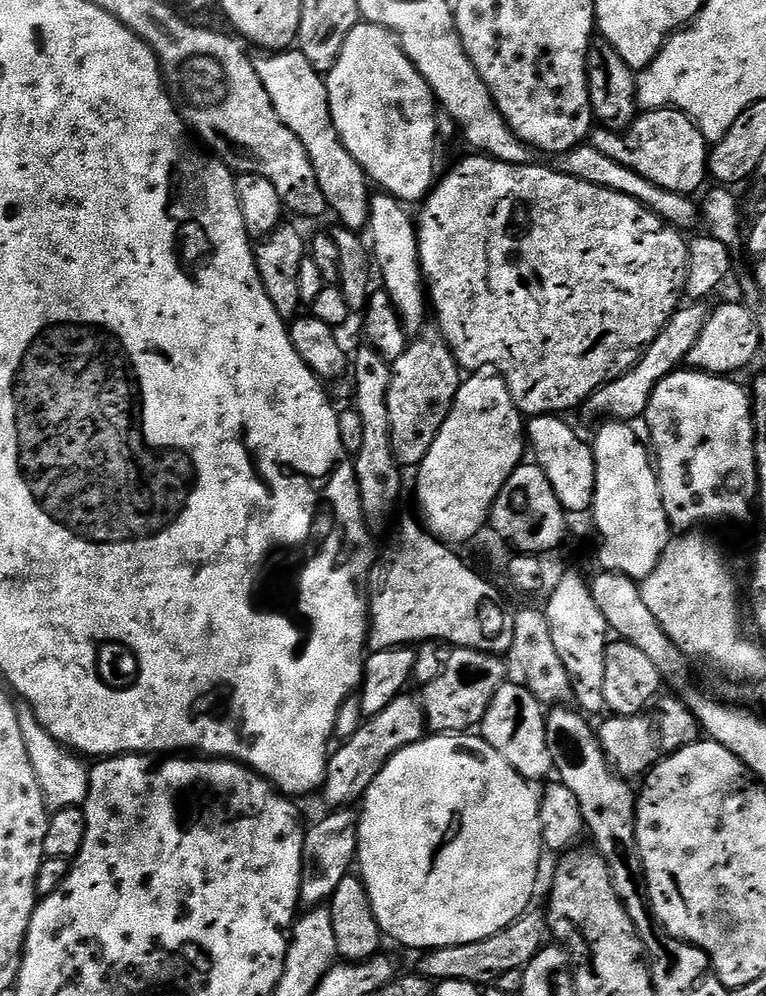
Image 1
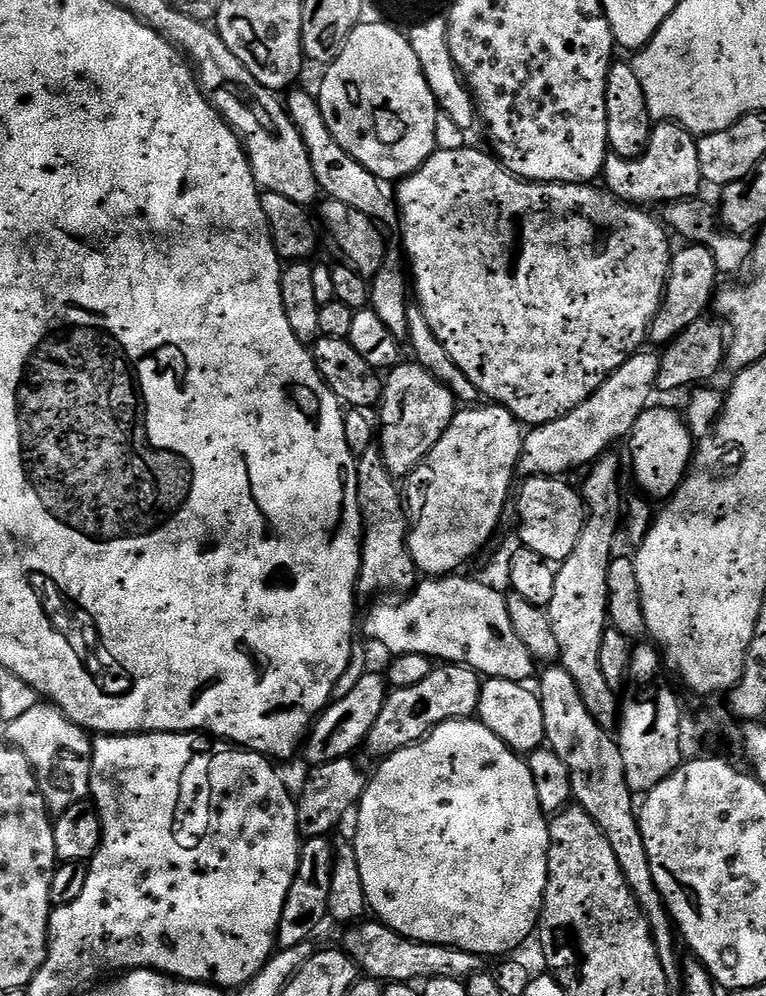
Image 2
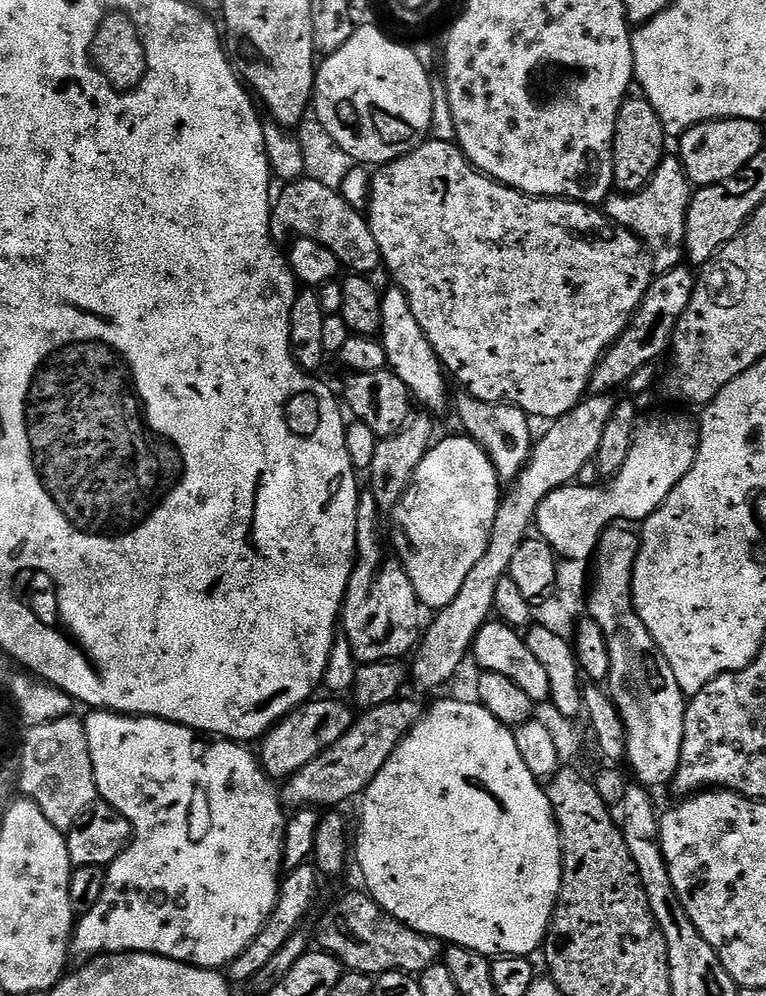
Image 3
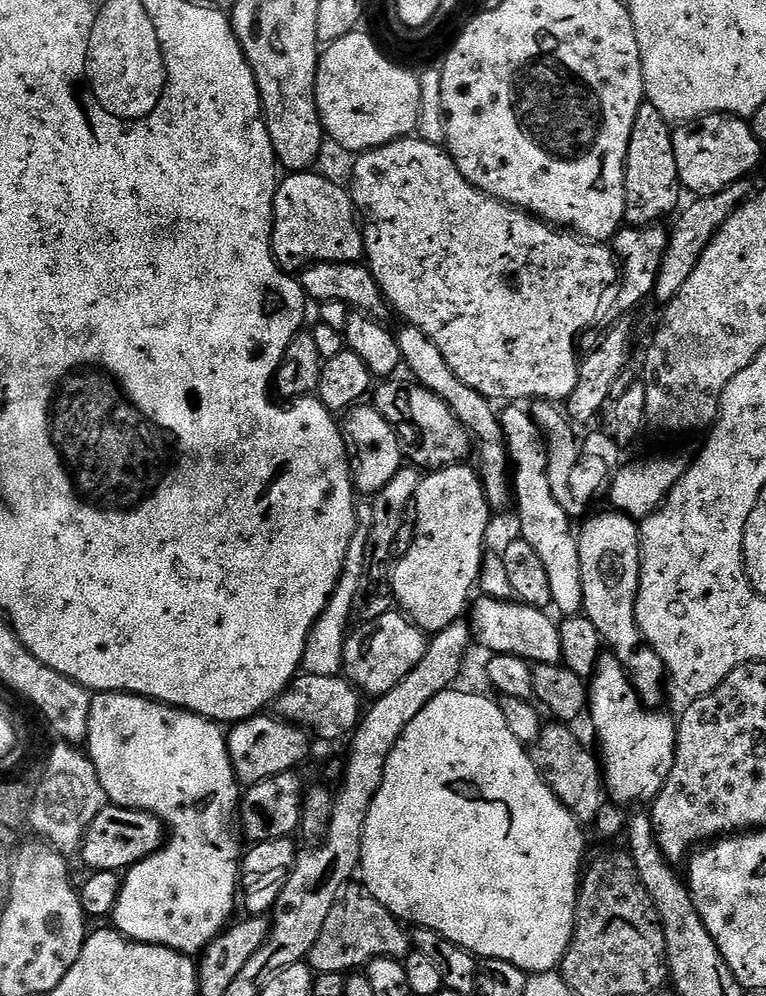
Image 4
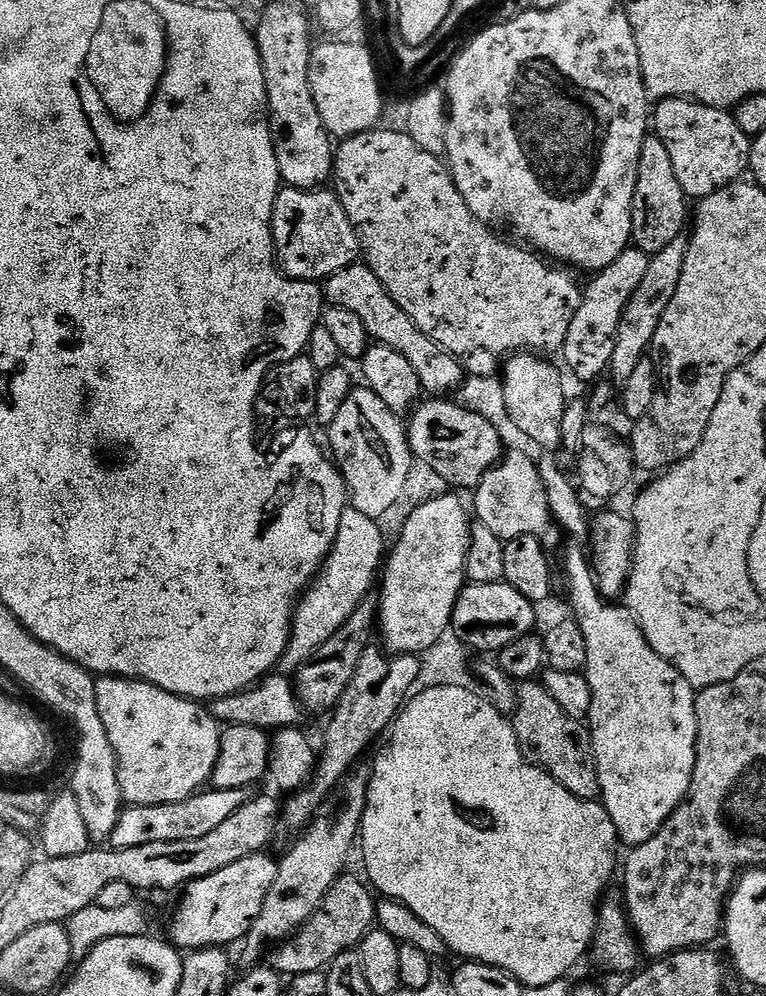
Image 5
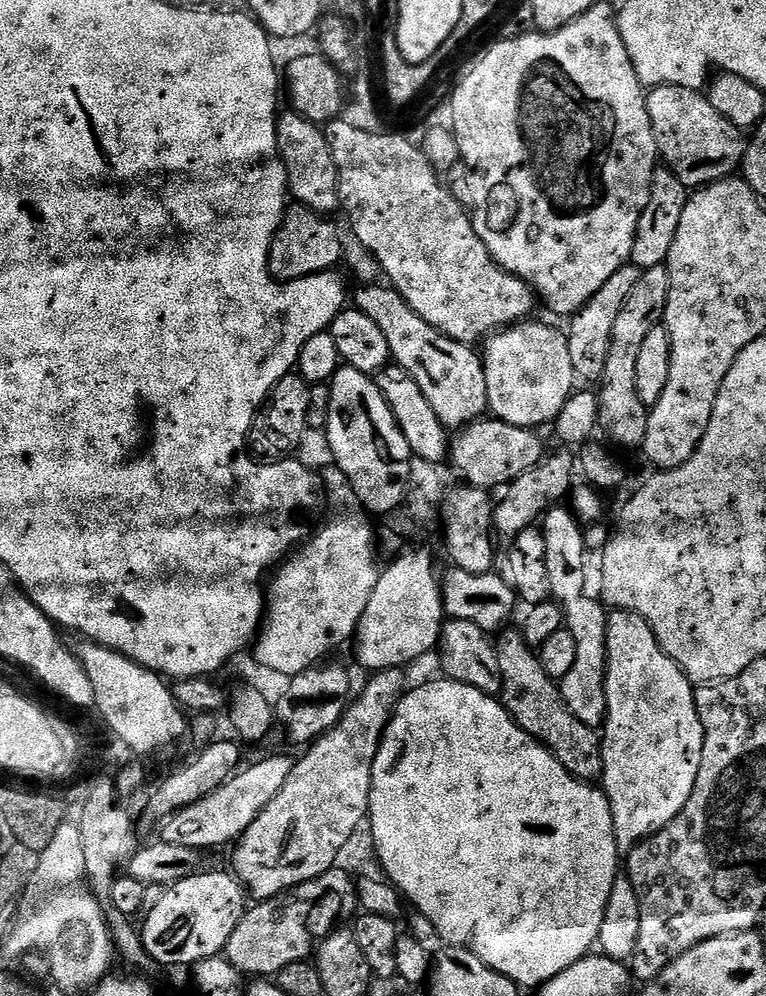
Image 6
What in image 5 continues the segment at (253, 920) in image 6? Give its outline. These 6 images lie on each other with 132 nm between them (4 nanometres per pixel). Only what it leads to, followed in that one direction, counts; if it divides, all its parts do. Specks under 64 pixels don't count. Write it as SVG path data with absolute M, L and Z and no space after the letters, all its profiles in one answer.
M345 874L334 882L334 886L320 904L320 909L277 947L280 949L270 960L270 967L275 972L288 978L298 974L310 974L310 970L322 972L334 962L334 958L338 958L338 954L359 949L366 934L371 932L376 924L378 903L373 889L363 879L361 880L351 874Z

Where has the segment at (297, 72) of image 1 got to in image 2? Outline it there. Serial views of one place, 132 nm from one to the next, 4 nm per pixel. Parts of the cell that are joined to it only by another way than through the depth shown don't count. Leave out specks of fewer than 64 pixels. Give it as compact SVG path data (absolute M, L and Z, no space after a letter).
M292 90L287 93L286 107L294 126L300 131L300 137L308 151L310 166L314 170L314 178L319 183L321 191L329 199L342 202L343 205L366 214L367 217L375 220L377 225L397 229L399 227L399 209L395 201L389 197L386 199L381 181L370 174L352 155L338 146L326 126L325 119L322 118L319 99L313 93L311 96L308 92L296 91Z

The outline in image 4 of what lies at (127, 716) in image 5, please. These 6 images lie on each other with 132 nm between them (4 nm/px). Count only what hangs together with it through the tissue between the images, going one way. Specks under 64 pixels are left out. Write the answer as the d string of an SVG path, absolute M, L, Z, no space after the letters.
M97 692L93 695L90 706L86 751L102 782L102 790L115 807L137 808L154 814L159 820L164 821L167 831L170 833L163 848L159 848L154 854L150 854L142 862L138 862L123 873L124 885L118 894L118 906L110 917L115 931L127 936L130 940L135 940L137 944L157 944L185 954L203 952L204 947L215 936L220 935L233 923L234 917L237 915L237 913L235 914L236 908L238 912L238 893L242 888L242 848L240 852L242 836L238 831L238 809L242 803L242 788L237 781L236 768L228 753L228 737L225 729L217 721L208 720L196 712L188 712L184 708L171 708L168 704L160 704L156 700L148 700L144 696L132 696L128 692Z

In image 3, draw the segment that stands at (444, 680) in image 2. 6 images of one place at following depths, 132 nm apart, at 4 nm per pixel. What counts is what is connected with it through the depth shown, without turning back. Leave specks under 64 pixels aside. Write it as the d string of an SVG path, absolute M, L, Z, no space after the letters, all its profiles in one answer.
M397 698L377 708L361 711L355 717L346 734L330 746L314 762L302 766L293 776L287 777L282 784L282 804L285 809L317 808L332 810L344 806L347 800L363 797L364 791L378 778L378 770L386 766L390 754L412 732L422 715L422 707L416 700Z

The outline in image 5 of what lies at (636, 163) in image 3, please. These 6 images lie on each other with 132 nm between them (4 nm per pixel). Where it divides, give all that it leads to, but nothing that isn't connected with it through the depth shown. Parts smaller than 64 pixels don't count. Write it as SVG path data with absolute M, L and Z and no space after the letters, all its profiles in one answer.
M650 134L642 142L642 158L638 158L638 182L634 186L632 203L631 247L642 250L649 257L658 254L658 250L666 250L674 238L685 235L689 220L690 200L684 195L678 178L674 178L670 154L659 138Z

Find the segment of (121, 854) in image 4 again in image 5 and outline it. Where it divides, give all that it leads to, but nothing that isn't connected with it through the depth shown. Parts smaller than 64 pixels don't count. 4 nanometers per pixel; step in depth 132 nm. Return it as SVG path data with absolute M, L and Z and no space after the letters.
M209 787L180 802L125 807L118 818L118 824L114 826L111 847L129 848L150 842L180 842L186 838L206 838L210 830L222 826L222 822L226 822L226 818L230 818L230 814L234 814L234 810L242 807L248 799L249 793L242 788L222 790Z

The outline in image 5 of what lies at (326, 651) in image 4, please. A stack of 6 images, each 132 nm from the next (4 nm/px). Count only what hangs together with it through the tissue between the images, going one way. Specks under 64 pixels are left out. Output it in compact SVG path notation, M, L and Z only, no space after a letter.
M345 507L336 545L325 560L324 567L296 605L292 618L292 637L288 639L284 657L278 665L281 673L294 674L313 659L320 648L326 646L326 642L330 642L334 634L338 634L338 630L350 618L350 614L354 614L356 607L370 595L386 558L384 539L386 533L377 521L362 514L357 508Z

